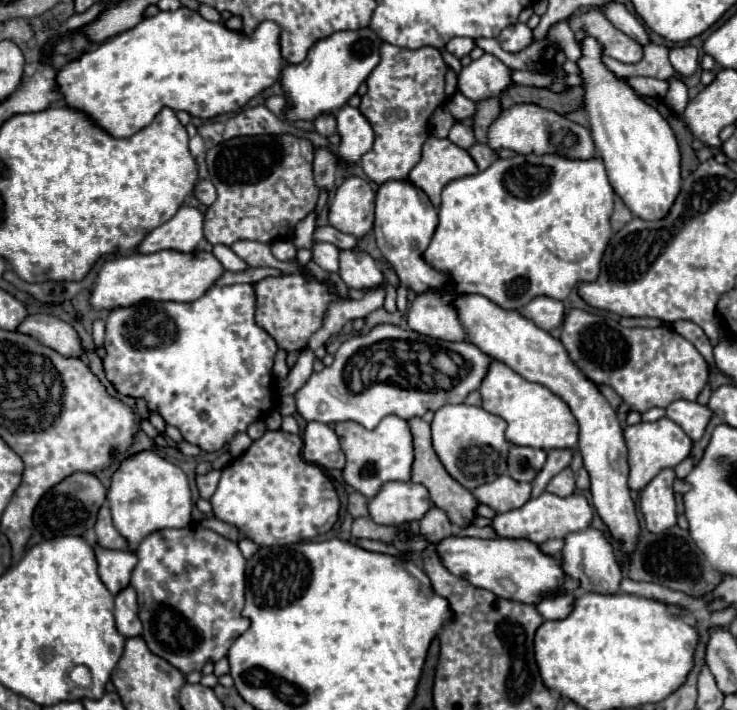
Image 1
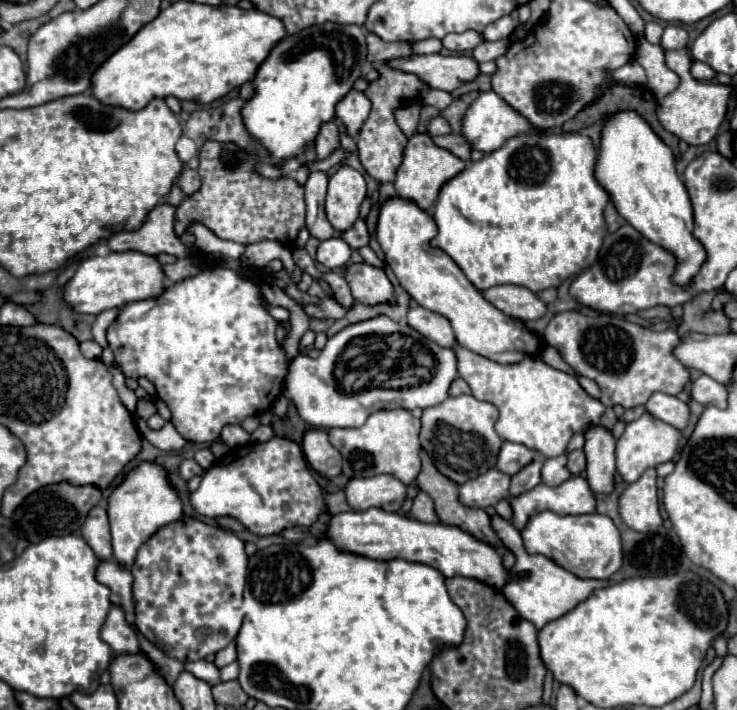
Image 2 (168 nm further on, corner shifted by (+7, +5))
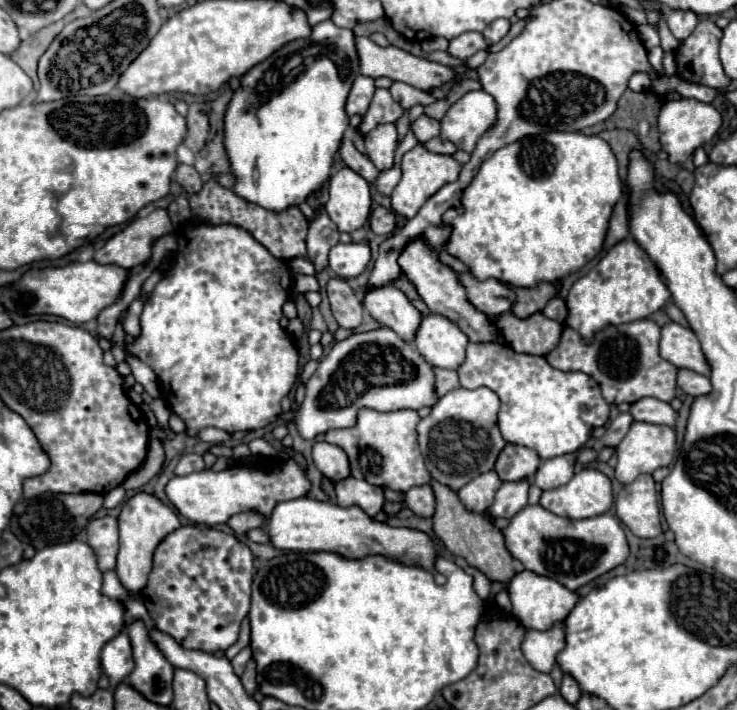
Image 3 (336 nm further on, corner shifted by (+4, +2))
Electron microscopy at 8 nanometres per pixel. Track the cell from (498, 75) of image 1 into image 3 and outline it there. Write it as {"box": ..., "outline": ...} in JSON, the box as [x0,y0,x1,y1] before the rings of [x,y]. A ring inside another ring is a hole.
{"box":[357,38,455,90],"outline":[[[357,38],[357,52],[359,52],[359,60],[361,60],[361,74],[369,76],[369,78],[387,76],[391,80],[405,82],[405,84],[419,88],[419,90],[433,90],[433,88],[439,88],[441,84],[451,82],[455,78],[455,70],[449,68],[449,66],[431,62],[427,58],[413,56],[413,54],[401,50],[401,48],[395,48],[395,46],[381,48],[375,42],[371,42],[369,38]]]}

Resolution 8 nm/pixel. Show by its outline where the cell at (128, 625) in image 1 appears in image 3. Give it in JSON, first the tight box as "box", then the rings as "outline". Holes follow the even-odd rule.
{"box":[101,630,133,686],"outline":[[[121,630],[113,640],[109,640],[103,646],[101,652],[101,666],[103,672],[109,676],[111,684],[117,686],[127,678],[127,674],[133,670],[133,652],[131,652],[131,640],[125,630]]]}

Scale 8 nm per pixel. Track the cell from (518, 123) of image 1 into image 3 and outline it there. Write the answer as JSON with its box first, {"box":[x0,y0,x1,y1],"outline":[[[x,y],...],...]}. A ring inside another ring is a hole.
{"box":[441,90,495,152],"outline":[[[477,90],[457,100],[441,120],[441,138],[451,140],[459,150],[473,152],[479,138],[495,124],[495,100]]]}

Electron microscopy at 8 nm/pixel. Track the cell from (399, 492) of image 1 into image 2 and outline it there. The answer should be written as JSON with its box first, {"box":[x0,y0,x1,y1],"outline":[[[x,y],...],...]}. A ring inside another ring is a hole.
{"box":[346,475,406,511],"outline":[[[376,475],[368,479],[350,479],[346,485],[346,501],[354,511],[378,507],[398,511],[406,499],[406,485],[392,475]]]}

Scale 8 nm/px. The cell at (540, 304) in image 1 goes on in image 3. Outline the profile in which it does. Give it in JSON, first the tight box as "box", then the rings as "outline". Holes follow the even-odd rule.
{"box":[459,272,517,318],"outline":[[[469,272],[459,274],[459,280],[465,286],[467,298],[471,300],[471,304],[475,308],[479,308],[481,312],[485,312],[489,318],[497,318],[497,316],[513,310],[513,304],[517,298],[515,290],[501,284],[499,280],[489,278],[489,280],[479,282]]]}

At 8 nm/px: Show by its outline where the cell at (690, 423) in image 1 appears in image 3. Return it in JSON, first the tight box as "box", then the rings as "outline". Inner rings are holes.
{"box":[631,398,677,426],"outline":[[[641,398],[631,404],[631,416],[641,422],[651,422],[651,424],[665,424],[665,426],[675,426],[677,422],[677,412],[663,400],[657,398]]]}

